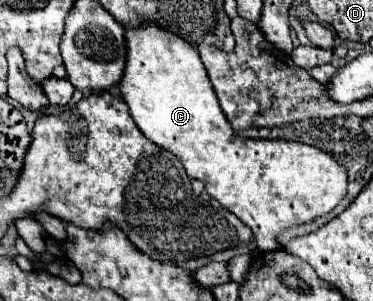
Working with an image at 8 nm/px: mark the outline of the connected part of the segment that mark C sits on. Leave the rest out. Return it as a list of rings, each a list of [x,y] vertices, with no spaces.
[[[141,25],[139,29],[125,29],[127,33],[127,69],[121,79],[121,95],[127,103],[133,121],[155,145],[171,151],[183,163],[191,179],[205,183],[207,193],[221,203],[223,209],[243,219],[255,233],[257,247],[261,251],[275,251],[277,235],[285,229],[293,229],[315,221],[329,213],[347,193],[345,169],[327,157],[321,149],[291,143],[283,139],[247,139],[233,131],[229,121],[219,109],[213,85],[197,51],[179,41],[173,33],[159,29],[157,25]]]

